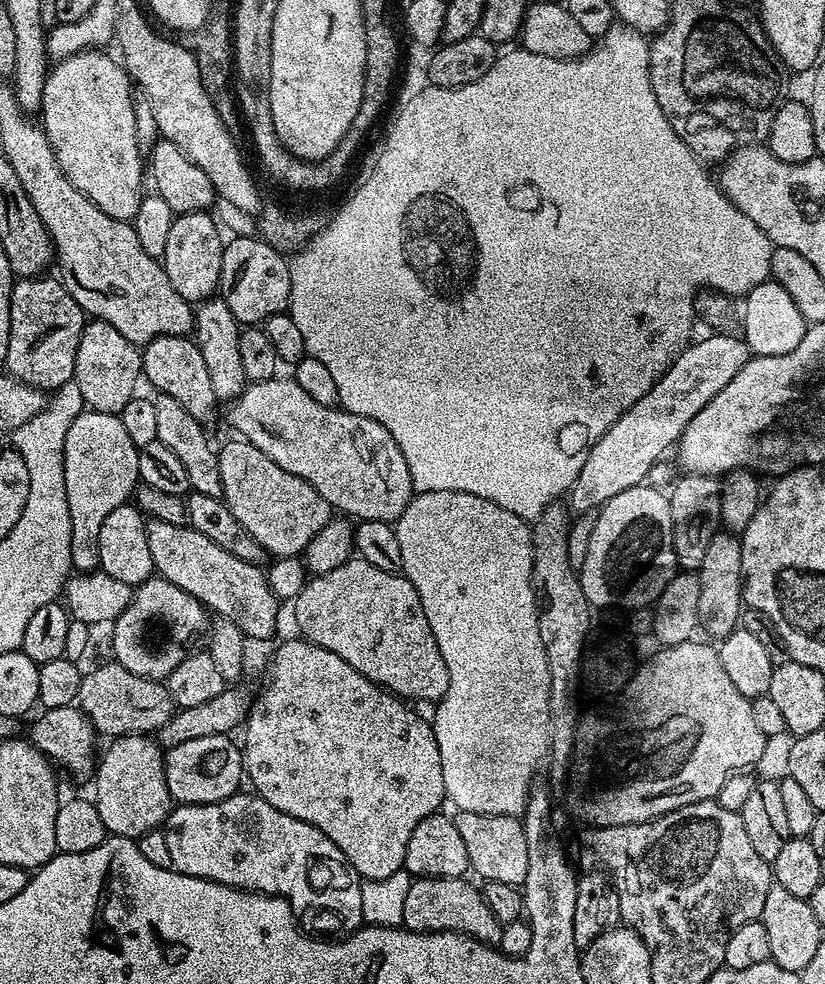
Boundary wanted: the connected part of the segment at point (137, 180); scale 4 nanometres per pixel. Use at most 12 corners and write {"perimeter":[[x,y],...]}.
{"perimeter":[[89,50],[59,61],[38,116],[62,174],[131,221],[146,195],[134,85]]}

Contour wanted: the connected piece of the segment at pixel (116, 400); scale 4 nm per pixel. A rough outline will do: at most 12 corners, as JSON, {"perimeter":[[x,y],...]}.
{"perimeter":[[105,320],[78,342],[74,387],[119,416],[137,395],[142,352]]}

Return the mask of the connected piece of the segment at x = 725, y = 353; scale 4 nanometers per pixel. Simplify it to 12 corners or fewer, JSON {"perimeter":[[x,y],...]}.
{"perimeter":[[769,278],[742,339],[681,348],[594,442],[570,489],[595,513],[663,452],[752,356],[790,354],[809,323]]}

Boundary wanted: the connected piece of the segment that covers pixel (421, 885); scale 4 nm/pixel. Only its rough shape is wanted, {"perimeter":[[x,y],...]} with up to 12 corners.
{"perimeter":[[464,876],[413,879],[412,932],[499,946],[504,925]]}

